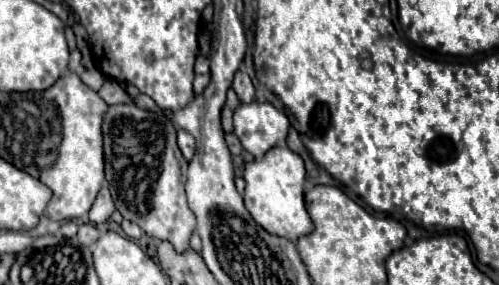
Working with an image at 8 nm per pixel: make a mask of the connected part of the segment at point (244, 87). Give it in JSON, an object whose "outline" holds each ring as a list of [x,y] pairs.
{"outline":[[[237,71],[237,73],[235,73],[233,89],[235,89],[237,97],[241,99],[241,103],[255,101],[255,87],[253,87],[253,83],[251,83],[251,79],[249,79],[247,73],[243,73],[243,71]]]}

